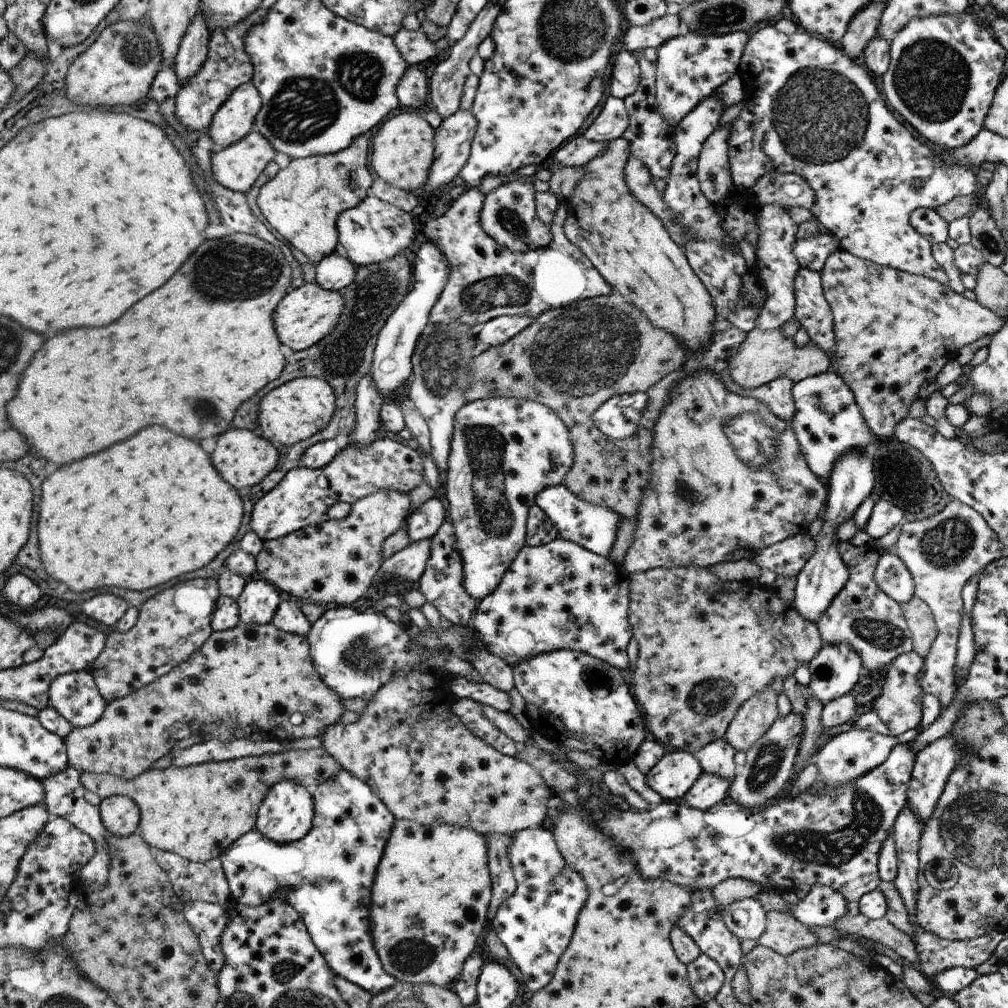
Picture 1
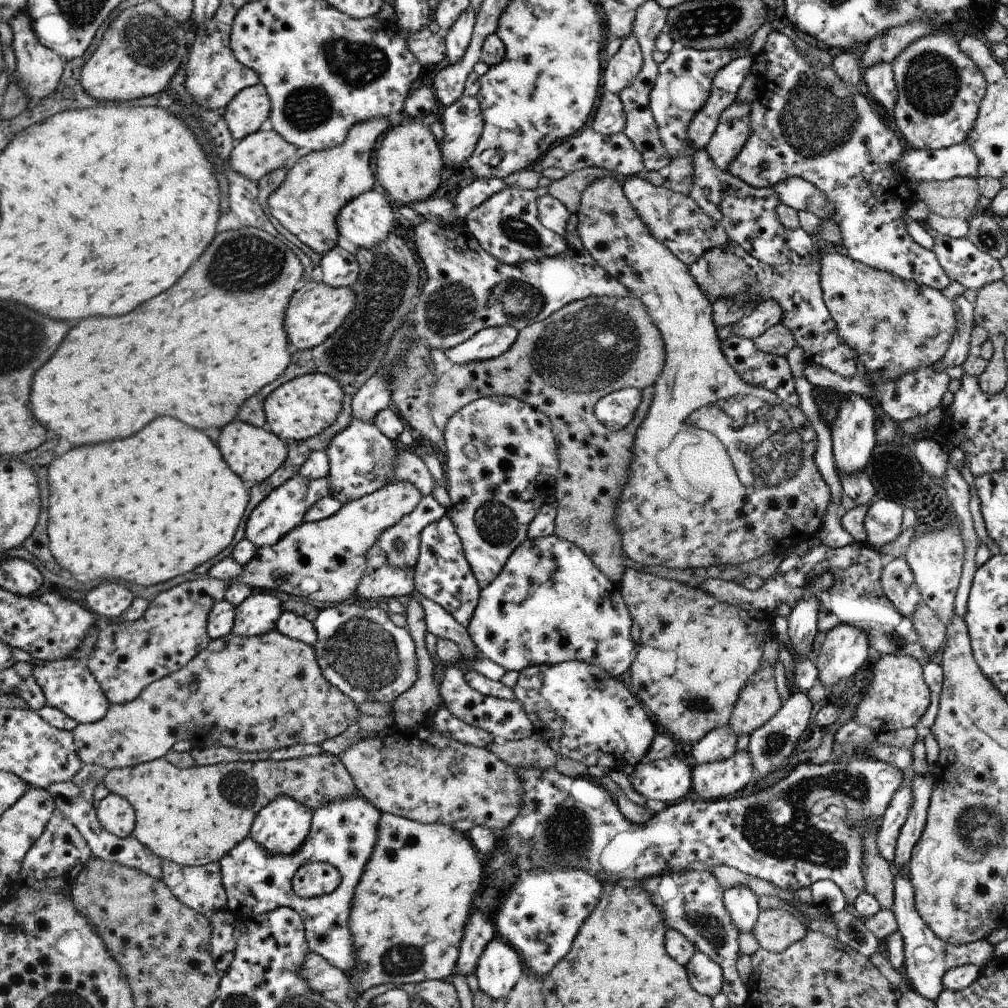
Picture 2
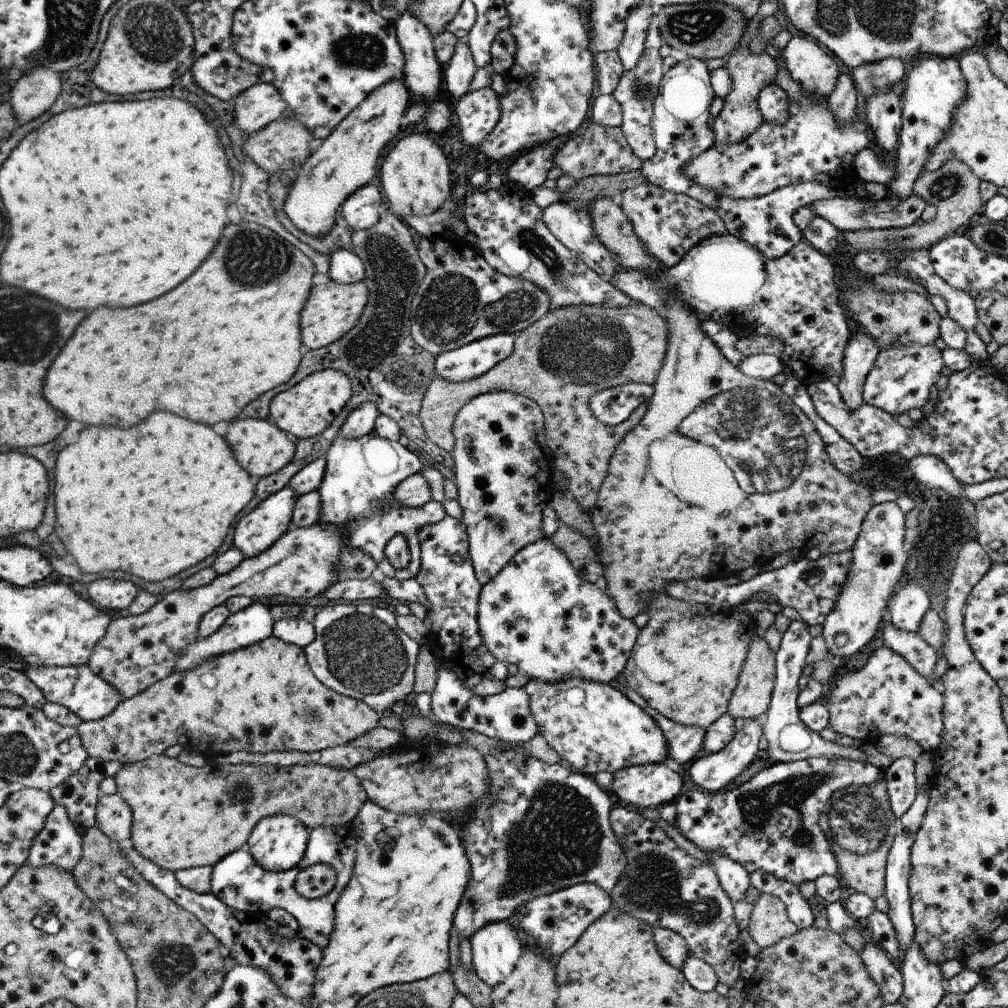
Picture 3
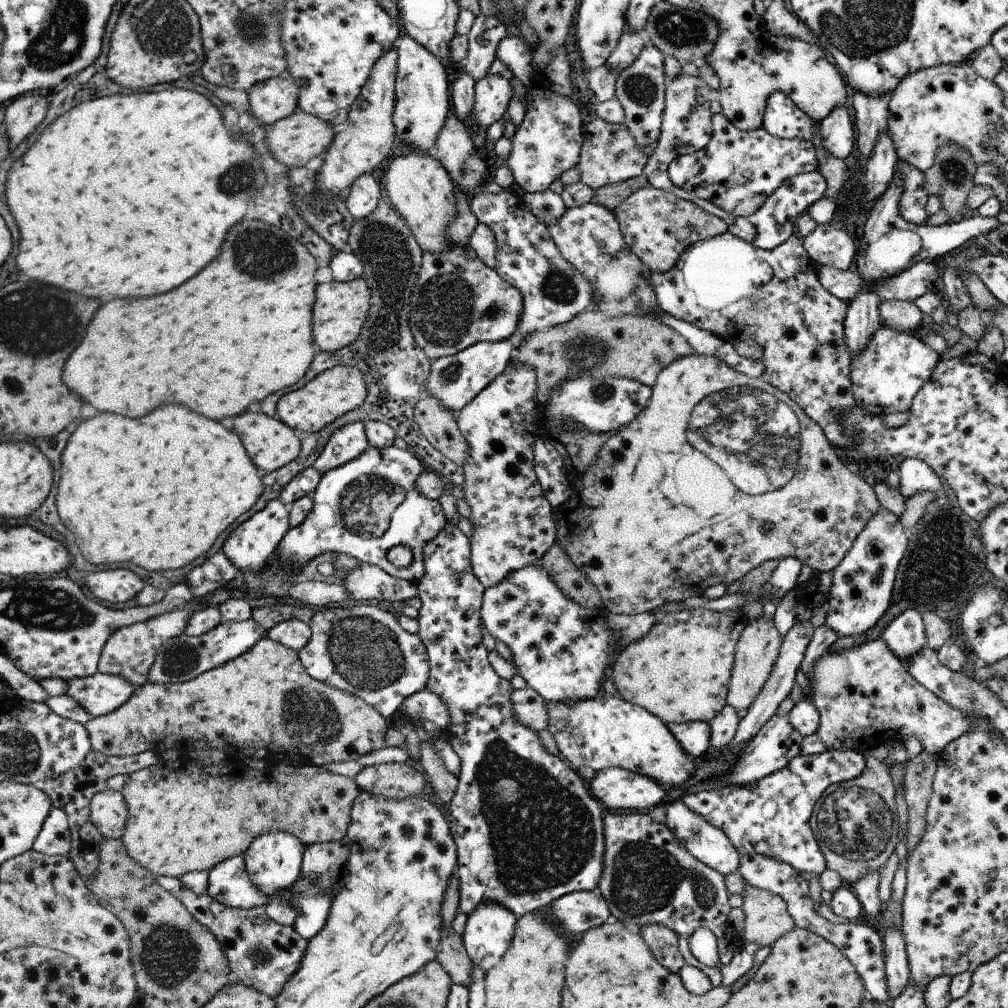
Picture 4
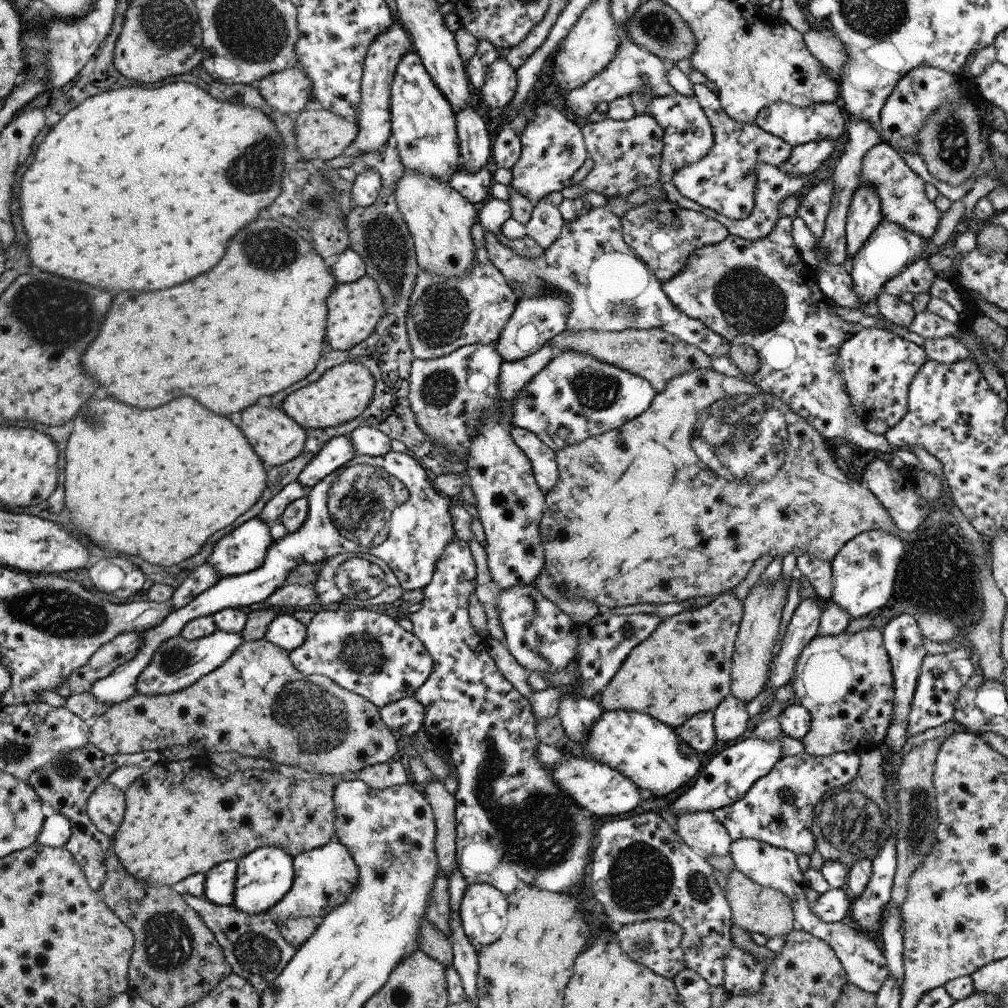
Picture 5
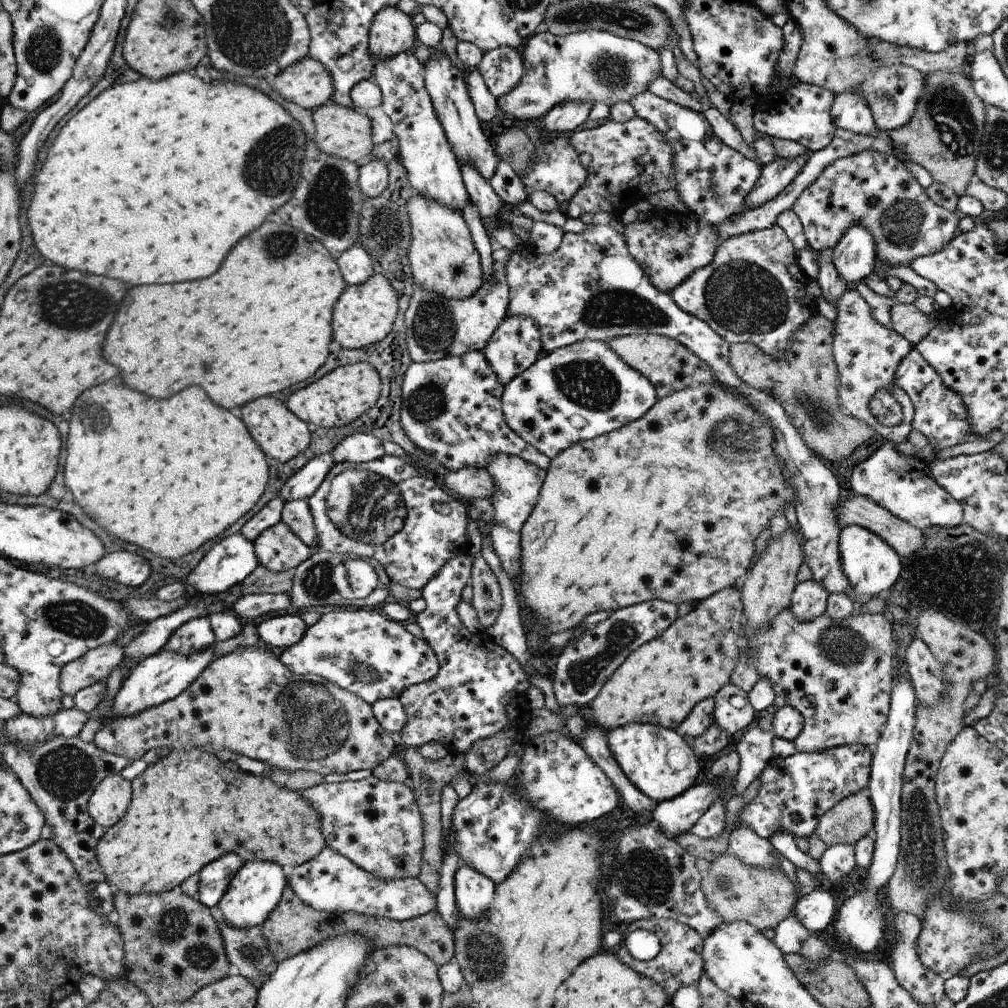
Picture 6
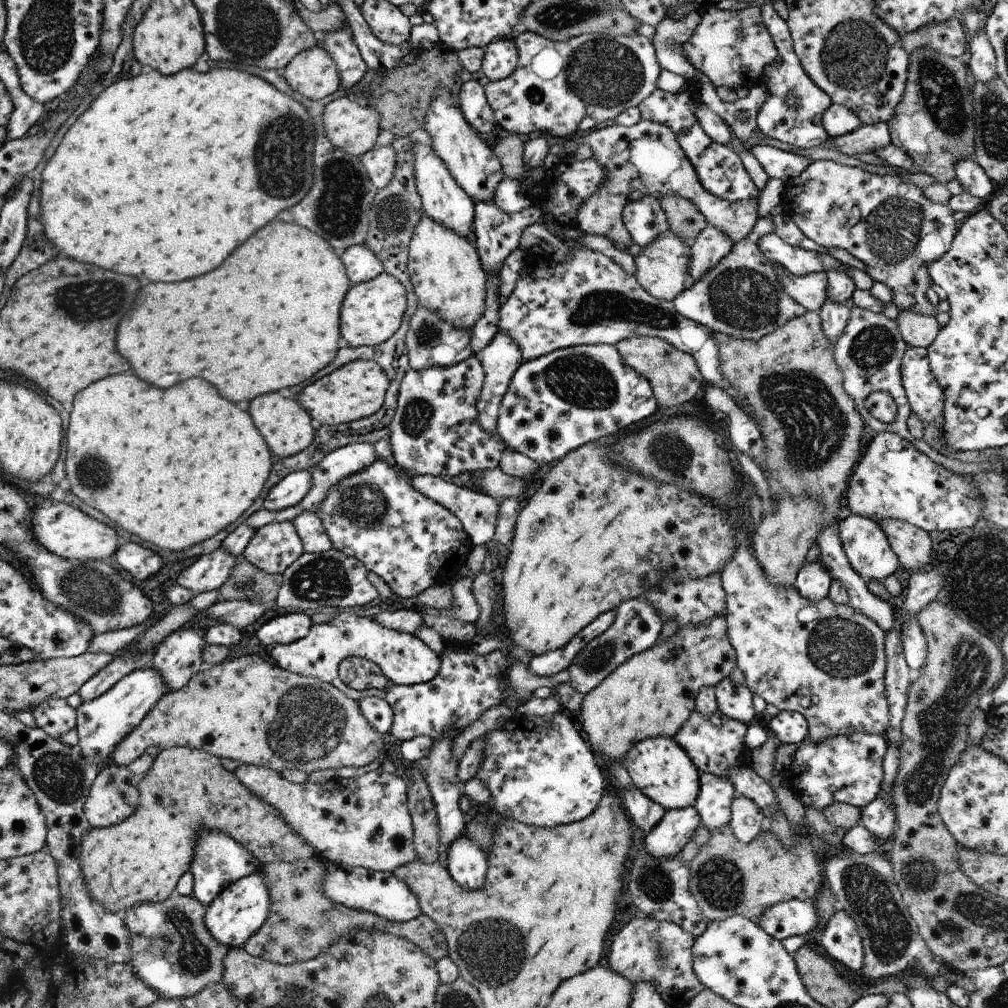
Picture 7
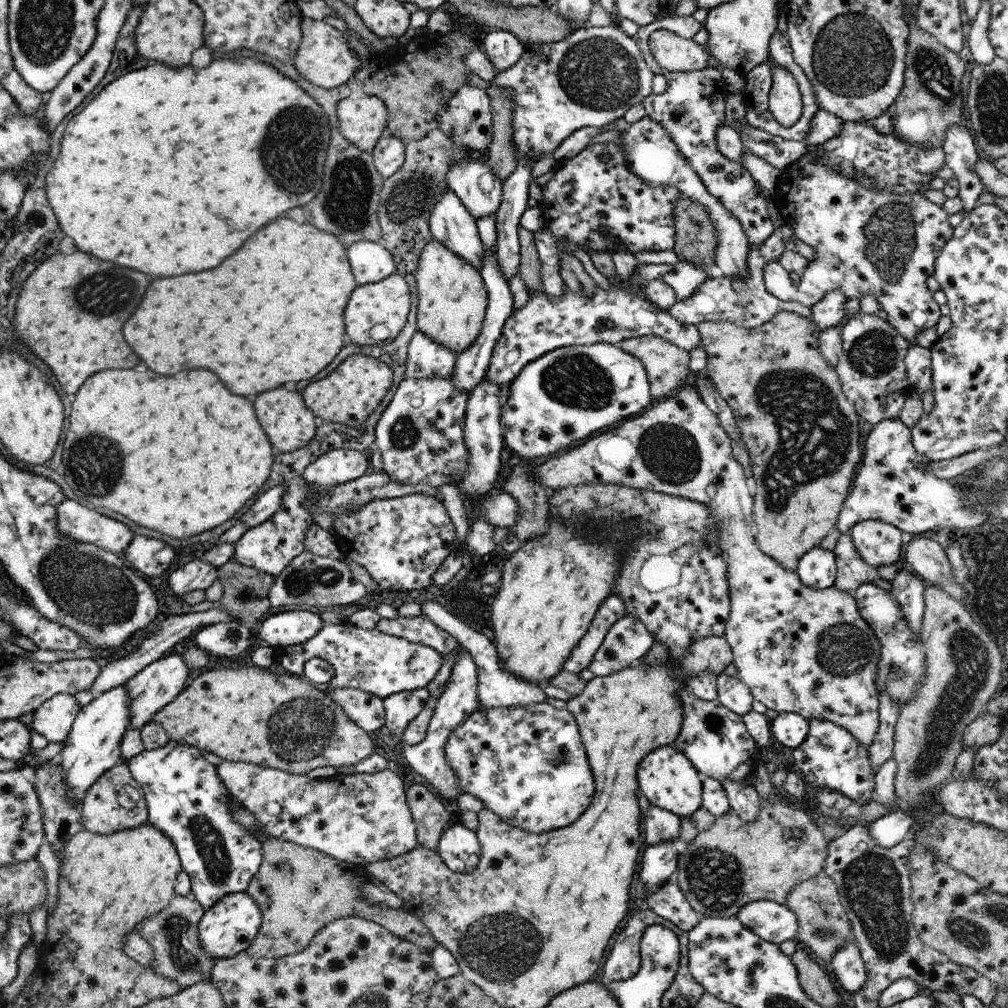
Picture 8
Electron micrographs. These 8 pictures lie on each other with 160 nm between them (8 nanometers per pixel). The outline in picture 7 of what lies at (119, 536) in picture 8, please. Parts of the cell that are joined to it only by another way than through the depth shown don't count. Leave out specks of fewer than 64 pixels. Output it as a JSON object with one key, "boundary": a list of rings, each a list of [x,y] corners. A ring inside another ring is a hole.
{"boundary":[[[49,502],[46,508],[34,509],[33,514],[33,535],[39,543],[46,550],[57,554],[65,559],[82,559],[86,558],[88,560],[100,560],[106,559],[106,556],[114,554],[116,552],[116,530],[110,528],[106,524],[92,518],[88,514],[84,513],[78,507],[72,506],[66,502]]]}

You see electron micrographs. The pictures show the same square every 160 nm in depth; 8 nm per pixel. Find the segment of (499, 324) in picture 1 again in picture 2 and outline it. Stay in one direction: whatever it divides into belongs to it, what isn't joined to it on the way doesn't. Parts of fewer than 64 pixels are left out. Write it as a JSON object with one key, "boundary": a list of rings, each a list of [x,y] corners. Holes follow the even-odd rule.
{"boundary":[[[488,327],[445,351],[445,356],[456,365],[496,358],[514,344],[518,331],[516,327]]]}

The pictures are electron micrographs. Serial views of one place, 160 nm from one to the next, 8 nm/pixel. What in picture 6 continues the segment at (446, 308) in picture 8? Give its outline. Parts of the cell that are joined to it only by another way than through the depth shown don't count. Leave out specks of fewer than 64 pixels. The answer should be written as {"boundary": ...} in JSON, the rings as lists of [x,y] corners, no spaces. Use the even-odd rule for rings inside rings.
{"boundary":[[[419,193],[410,198],[408,208],[409,220],[413,223],[410,263],[416,286],[432,290],[443,298],[464,300],[473,297],[484,285],[485,272],[464,212]]]}

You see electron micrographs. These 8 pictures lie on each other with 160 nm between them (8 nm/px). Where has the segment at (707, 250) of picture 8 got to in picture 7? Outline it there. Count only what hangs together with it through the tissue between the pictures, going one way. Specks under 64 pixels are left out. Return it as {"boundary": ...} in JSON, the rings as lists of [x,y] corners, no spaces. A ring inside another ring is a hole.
{"boundary":[[[664,195],[660,200],[670,230],[680,235],[682,239],[693,241],[708,225],[697,206],[686,197]]]}

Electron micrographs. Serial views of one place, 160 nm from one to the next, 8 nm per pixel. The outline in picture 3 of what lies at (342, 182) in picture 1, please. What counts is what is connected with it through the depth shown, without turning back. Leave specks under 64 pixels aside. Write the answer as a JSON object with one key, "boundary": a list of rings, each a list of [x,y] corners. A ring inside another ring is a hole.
{"boundary":[[[400,80],[386,82],[350,112],[325,138],[322,145],[301,166],[284,203],[288,218],[297,228],[310,236],[322,236],[330,230],[341,205],[378,174],[378,158],[400,132],[400,118],[405,116],[406,106],[408,92],[404,84]]]}

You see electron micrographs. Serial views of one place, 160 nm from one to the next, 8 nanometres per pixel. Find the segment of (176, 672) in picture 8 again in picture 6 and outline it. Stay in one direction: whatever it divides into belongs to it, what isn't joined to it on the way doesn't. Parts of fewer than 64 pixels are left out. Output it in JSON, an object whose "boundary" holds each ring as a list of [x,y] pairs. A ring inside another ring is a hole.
{"boundary":[[[206,616],[192,619],[186,624],[182,624],[174,632],[172,638],[168,640],[168,644],[164,646],[163,650],[168,648],[169,650],[180,652],[180,654],[188,655],[192,652],[206,650],[208,646],[215,644],[215,642],[214,632],[212,632],[209,618]]]}

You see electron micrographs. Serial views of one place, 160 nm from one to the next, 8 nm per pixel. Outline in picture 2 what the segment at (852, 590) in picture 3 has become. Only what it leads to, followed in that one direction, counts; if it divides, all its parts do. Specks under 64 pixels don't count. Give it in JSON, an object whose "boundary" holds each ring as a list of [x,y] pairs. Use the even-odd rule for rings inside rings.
{"boundary":[[[889,498],[871,504],[863,520],[868,546],[878,551],[884,544],[894,542],[902,531],[902,514],[902,506]],[[840,623],[826,633],[818,655],[819,679],[829,689],[852,676],[869,655],[867,634],[854,625]]]}

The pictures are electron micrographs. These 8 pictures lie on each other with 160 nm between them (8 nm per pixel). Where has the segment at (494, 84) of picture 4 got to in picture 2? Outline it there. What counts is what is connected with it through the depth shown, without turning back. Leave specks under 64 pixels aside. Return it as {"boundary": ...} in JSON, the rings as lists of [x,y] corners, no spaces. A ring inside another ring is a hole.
{"boundary":[[[462,95],[453,105],[446,107],[441,123],[445,132],[442,154],[447,166],[472,157],[485,128],[480,99]]]}

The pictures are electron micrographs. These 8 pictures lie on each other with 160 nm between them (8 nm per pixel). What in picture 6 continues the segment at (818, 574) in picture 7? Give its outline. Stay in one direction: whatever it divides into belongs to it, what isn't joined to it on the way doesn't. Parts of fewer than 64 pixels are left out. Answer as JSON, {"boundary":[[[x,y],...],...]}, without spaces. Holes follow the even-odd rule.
{"boundary":[[[806,580],[797,584],[789,609],[800,622],[810,622],[826,613],[829,593],[822,584]]]}

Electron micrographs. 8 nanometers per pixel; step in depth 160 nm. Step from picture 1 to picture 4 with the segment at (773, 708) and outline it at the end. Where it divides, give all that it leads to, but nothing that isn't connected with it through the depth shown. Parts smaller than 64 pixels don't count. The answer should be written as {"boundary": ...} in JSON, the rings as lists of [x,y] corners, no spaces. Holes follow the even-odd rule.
{"boundary":[[[765,617],[747,620],[735,648],[735,661],[729,680],[728,704],[737,711],[742,708],[748,709],[762,690],[770,672],[772,672],[776,657],[779,655],[782,639],[783,636],[776,629],[773,620],[768,620]]]}

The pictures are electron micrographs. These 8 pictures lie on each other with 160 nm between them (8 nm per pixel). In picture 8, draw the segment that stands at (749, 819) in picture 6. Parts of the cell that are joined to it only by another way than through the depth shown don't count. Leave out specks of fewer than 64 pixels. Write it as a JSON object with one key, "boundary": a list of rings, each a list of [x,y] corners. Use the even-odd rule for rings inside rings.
{"boundary":[[[810,719],[806,740],[788,752],[792,765],[807,785],[811,800],[814,787],[837,790],[860,804],[868,804],[875,789],[873,768],[867,748],[859,743],[845,728],[832,721]]]}

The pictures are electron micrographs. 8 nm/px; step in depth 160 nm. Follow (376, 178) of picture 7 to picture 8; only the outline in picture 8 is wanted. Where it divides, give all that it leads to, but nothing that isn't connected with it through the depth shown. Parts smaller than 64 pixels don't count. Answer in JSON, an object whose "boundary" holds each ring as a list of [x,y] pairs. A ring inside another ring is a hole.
{"boundary":[[[394,134],[382,137],[373,150],[374,158],[378,162],[378,170],[385,179],[393,176],[405,164],[406,141]]]}

